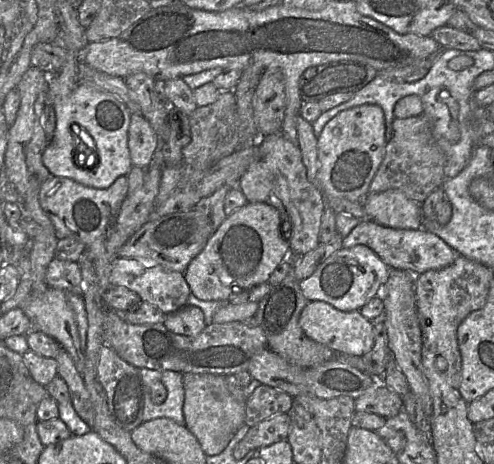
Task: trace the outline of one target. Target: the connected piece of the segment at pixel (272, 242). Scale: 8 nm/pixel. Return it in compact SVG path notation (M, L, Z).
M247 202L246 205L227 216L183 272L191 293L203 301L226 301L237 291L267 282L276 267L290 255L288 240L280 233L280 222L280 212L264 202Z

